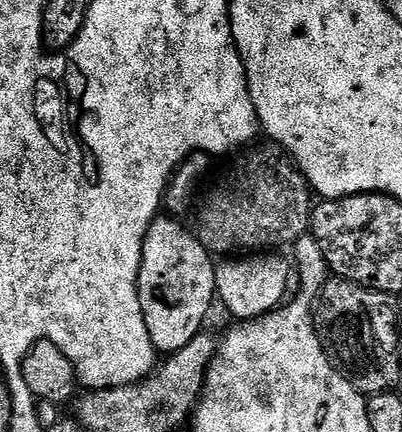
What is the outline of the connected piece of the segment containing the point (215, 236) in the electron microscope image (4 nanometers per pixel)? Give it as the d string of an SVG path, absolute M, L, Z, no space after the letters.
M274 142L266 143L256 143L236 155L240 156L236 158L231 173L212 190L211 197L199 216L199 241L216 257L227 258L232 254L246 253L248 250L283 250L279 248L285 247L286 244L298 245L298 240L303 235L308 235L313 211L313 189L303 177L299 165L284 148Z

